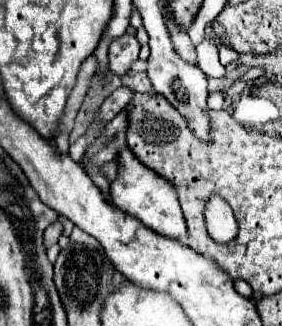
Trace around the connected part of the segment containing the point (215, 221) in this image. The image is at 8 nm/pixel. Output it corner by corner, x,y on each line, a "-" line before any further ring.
211,196
207,208
205,208
205,224
209,236
213,236
217,242
229,242
237,234
237,224
231,212
231,206
219,198

